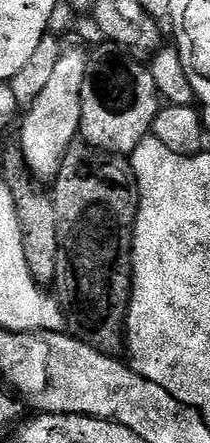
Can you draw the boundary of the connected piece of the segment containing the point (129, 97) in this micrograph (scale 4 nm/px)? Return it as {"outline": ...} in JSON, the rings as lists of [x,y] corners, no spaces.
{"outline":[[[126,53],[103,55],[92,62],[87,69],[85,85],[81,89],[81,125],[79,135],[82,142],[98,151],[109,151],[112,155],[130,156],[141,145],[143,139],[151,135],[151,126],[161,106],[161,96],[154,83],[153,73],[146,62],[140,61]]]}

